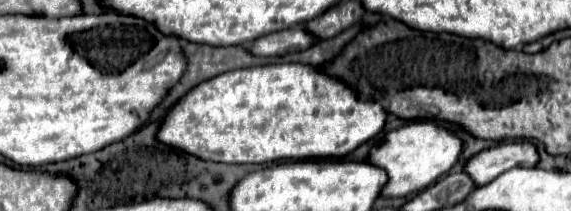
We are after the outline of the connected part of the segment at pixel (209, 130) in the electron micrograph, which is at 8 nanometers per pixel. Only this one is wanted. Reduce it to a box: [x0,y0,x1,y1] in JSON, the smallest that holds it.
[157,63,387,163]

